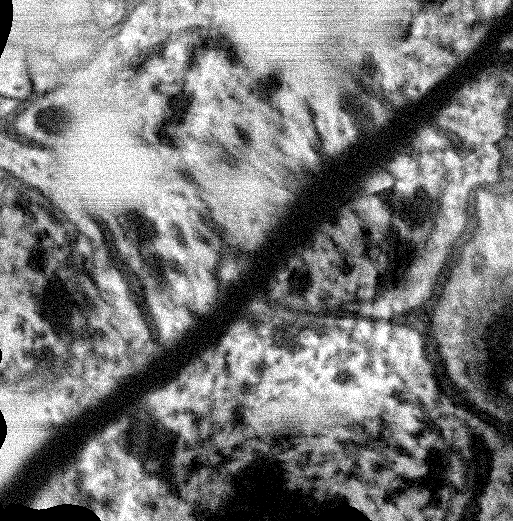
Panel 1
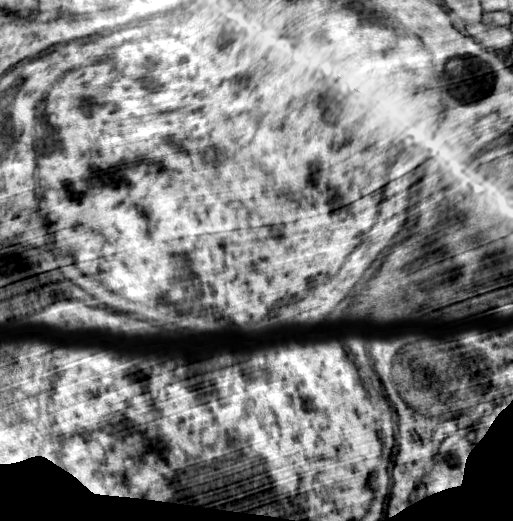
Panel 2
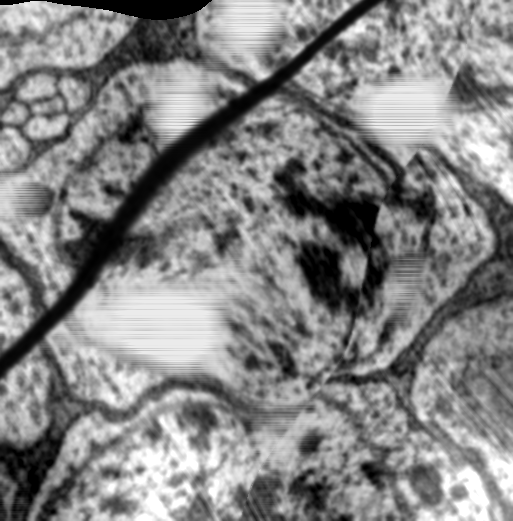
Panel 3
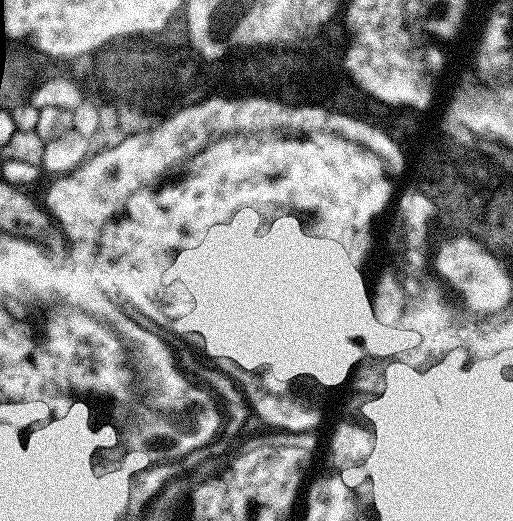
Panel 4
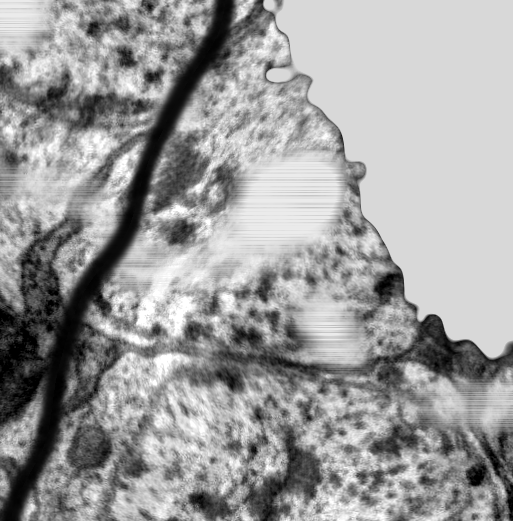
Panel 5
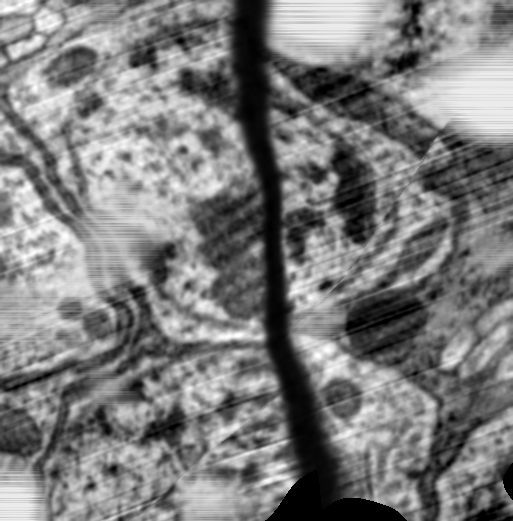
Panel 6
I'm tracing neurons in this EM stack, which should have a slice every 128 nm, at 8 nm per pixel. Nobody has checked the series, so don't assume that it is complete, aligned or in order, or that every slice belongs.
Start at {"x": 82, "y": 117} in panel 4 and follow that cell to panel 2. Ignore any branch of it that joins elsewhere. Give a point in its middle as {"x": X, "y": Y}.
{"x": 463, "y": 2}

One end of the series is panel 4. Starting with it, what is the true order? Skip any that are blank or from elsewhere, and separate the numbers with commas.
4, 6, 2, 5, 3, 1

